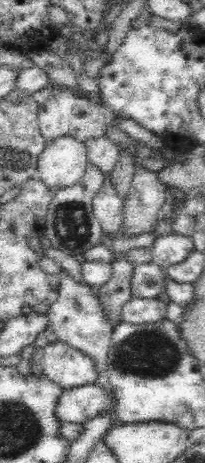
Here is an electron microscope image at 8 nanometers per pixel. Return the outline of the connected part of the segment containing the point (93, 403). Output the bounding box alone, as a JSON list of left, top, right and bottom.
[55,384,114,424]

